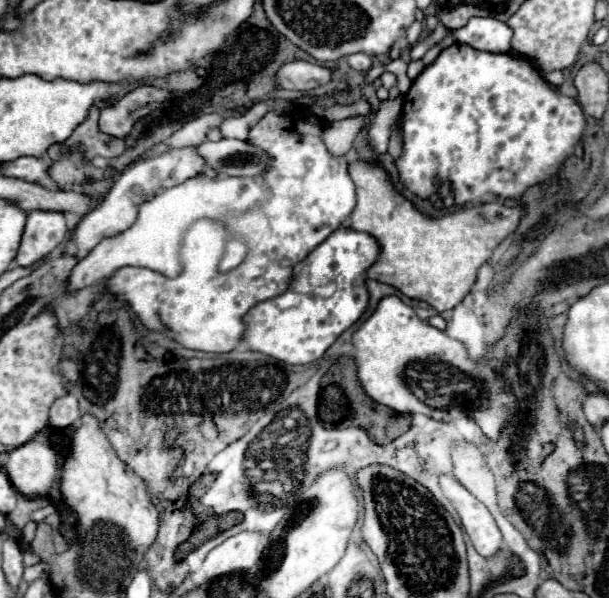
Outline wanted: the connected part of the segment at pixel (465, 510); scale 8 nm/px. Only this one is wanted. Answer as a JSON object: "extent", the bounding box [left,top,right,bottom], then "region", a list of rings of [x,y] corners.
{"extent":[441,477,503,557],"region":[[[441,477],[441,489],[445,497],[455,505],[461,517],[461,525],[467,531],[477,553],[483,557],[497,555],[497,551],[501,549],[503,537],[487,507],[451,477]]]}

